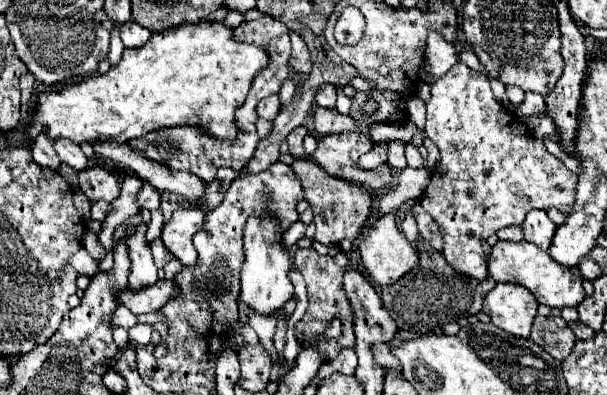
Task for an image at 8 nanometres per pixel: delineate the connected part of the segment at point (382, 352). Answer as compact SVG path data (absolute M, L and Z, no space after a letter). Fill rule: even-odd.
M390 343L386 345L374 345L372 347L372 353L376 357L376 361L382 365L382 367L394 367L394 369L400 369L400 363L396 361L396 357L390 353Z

